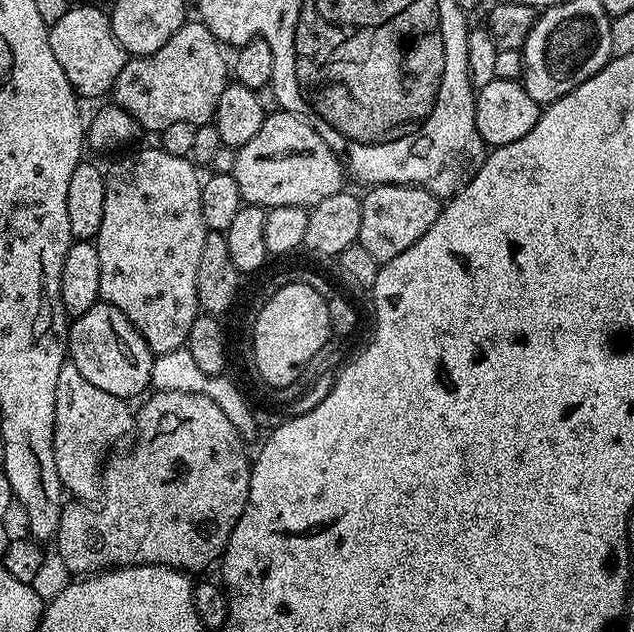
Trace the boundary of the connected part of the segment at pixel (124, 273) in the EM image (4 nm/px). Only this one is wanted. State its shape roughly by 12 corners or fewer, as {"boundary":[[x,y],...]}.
{"boundary":[[141,148],[105,172],[101,300],[166,356],[195,322],[202,177]]}

